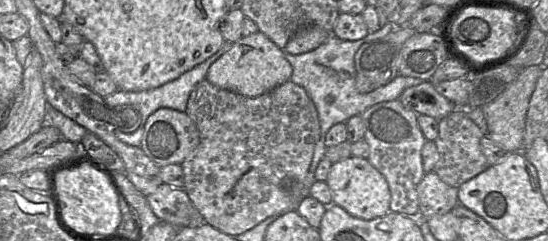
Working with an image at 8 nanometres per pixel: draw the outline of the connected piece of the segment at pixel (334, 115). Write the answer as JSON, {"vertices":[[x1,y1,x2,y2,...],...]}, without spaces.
{"vertices":[[388,22,382,29,374,33,368,33,366,37,356,41,346,41,334,35,318,48,300,55,292,55,283,49,287,61,293,68,290,80,304,88,313,101,320,123,320,137,316,144,312,162,308,171,308,183,311,188,315,180,315,171,320,161,325,157,327,147,325,145,326,134,329,129,338,123,345,123,349,118,360,115,375,104,397,100,402,92,412,86,421,84,419,78,398,75,390,83,379,87,370,93,360,93,356,89,355,54,365,43,379,40,391,33,396,26]]}

